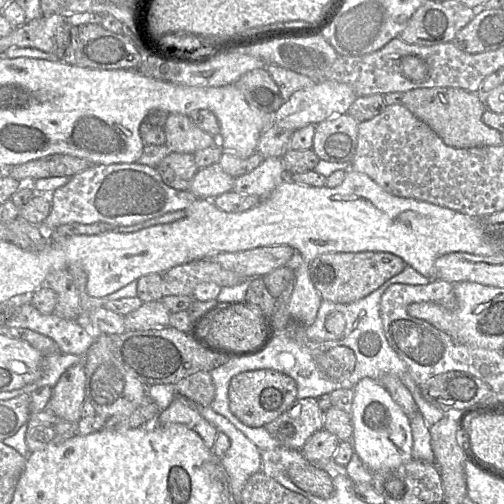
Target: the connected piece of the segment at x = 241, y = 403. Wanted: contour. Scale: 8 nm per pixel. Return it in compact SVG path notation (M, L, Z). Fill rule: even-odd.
M273 369L249 370L235 375L231 379L228 394L232 413L250 427L266 426L298 400L296 381Z

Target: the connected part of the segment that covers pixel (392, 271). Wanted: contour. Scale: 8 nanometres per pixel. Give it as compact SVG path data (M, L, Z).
M389 252L323 253L312 260L309 273L323 300L348 304L366 297L393 276L401 273L406 262Z

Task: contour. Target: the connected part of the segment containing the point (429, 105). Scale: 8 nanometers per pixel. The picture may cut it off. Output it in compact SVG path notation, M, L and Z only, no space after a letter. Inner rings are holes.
M453 87L418 88L403 93L402 105L451 147L472 148L503 144L502 133L483 122L486 106L473 92Z

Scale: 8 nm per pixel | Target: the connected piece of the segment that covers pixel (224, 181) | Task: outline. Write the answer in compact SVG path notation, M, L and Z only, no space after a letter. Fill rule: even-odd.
M219 163L200 169L195 174L190 185L190 191L198 199L214 199L231 191L235 179L225 173Z

